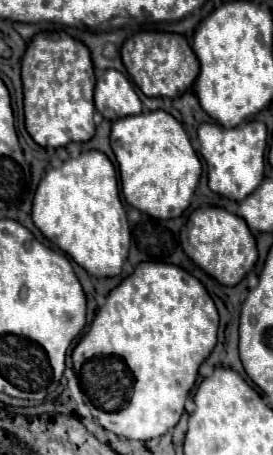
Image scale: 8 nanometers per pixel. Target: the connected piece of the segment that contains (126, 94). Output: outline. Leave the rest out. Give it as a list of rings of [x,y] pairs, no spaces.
[[[105,70],[95,84],[95,108],[107,120],[119,120],[141,112],[141,100],[129,80],[117,70]]]

